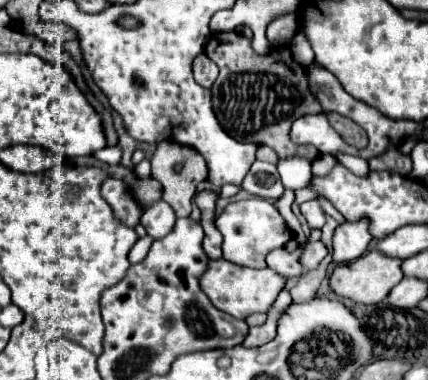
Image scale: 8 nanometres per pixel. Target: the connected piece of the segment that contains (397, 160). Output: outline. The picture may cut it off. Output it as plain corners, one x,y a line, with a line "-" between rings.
390,146
384,154
370,158
368,166
370,166
370,170
390,170
390,172
396,172
402,176
408,176
412,172
410,156
402,154
396,146

